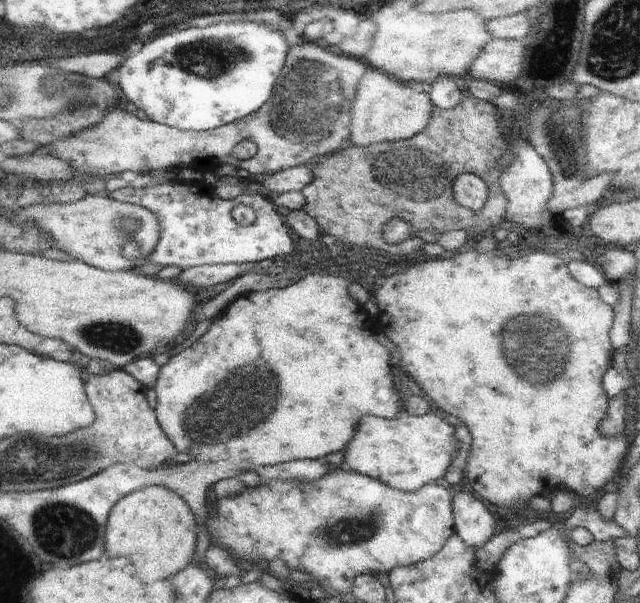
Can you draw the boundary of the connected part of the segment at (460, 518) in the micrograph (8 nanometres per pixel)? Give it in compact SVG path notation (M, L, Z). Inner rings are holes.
M464 486L454 489L452 511L455 533L471 547L479 549L495 533L495 517Z

